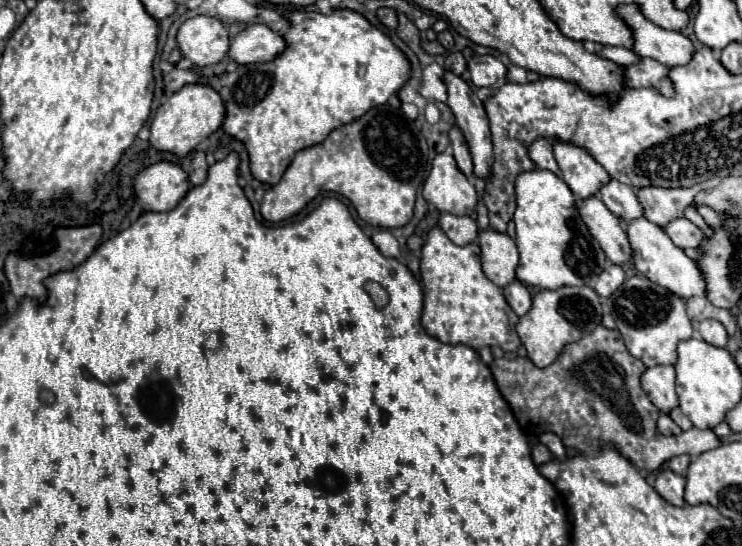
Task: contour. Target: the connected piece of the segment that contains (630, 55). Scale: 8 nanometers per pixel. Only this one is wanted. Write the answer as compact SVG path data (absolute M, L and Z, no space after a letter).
M613 46L603 48L601 56L603 56L603 58L607 58L607 60L617 62L617 64L621 64L621 66L637 64L637 62L641 60L641 58L639 58L639 56L637 56L633 50L627 50L627 48L613 48Z

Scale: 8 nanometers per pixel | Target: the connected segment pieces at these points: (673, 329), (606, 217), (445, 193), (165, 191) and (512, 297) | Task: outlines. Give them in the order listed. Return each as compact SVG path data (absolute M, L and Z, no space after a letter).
M645 276L627 278L623 286L607 298L605 310L613 314L627 350L647 368L657 364L673 366L677 362L677 344L681 340L689 340L693 334L693 324L687 316L685 300L667 288L653 284Z
M597 196L577 202L577 210L589 232L613 264L621 266L631 260L633 250L629 248L629 236L625 236L625 228L621 226L619 218L613 216L613 212L605 208L605 204L601 204Z
M437 154L431 172L423 184L423 198L439 212L471 214L477 204L477 190L457 168L451 154Z
M157 162L139 172L135 180L137 202L143 212L167 212L189 192L189 176L177 162Z
M519 280L505 286L503 294L505 294L505 300L509 302L509 306L513 308L513 312L517 316L525 316L525 312L529 312L531 304L533 304L533 296L527 290L527 286L523 286Z

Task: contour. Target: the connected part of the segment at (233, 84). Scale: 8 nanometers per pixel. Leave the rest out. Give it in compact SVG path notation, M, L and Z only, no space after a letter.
M295 10L289 22L291 30L285 34L287 48L271 62L237 66L237 70L233 72L211 78L199 76L193 70L179 68L173 68L165 76L165 90L169 94L177 92L185 84L207 84L221 94L227 110L223 130L245 144L249 152L251 174L259 182L271 186L281 180L287 164L299 150L319 144L339 126L361 118L365 112L369 112L369 108L387 104L387 100L397 94L411 76L407 56L391 42L387 34L383 34L375 26L369 26L367 20L353 10L335 10L329 16L321 12Z

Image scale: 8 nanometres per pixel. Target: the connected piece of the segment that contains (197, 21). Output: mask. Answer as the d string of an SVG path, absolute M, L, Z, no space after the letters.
M195 16L181 24L177 42L185 58L197 66L221 62L229 52L229 30L217 18Z

